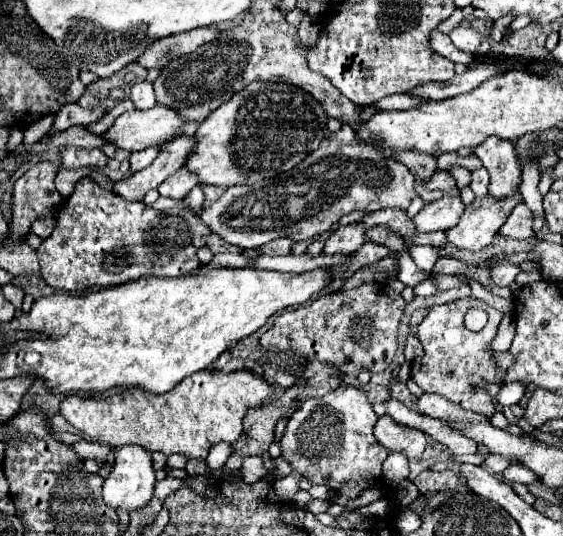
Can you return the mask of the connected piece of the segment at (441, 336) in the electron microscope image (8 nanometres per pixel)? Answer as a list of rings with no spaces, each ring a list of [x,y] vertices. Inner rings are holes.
[[[464,297],[446,305],[428,307],[428,315],[418,325],[418,341],[422,343],[424,355],[412,361],[412,373],[410,373],[412,379],[426,393],[438,393],[464,409],[476,411],[484,417],[492,417],[494,413],[492,399],[480,389],[480,385],[500,383],[506,373],[506,371],[500,371],[494,365],[494,361],[490,361],[490,351],[486,347],[496,337],[500,321],[502,321],[502,313],[498,309],[492,309],[484,301],[474,297]],[[472,307],[484,309],[488,313],[488,325],[486,325],[488,331],[484,329],[480,333],[472,333],[464,327],[464,313]]]

